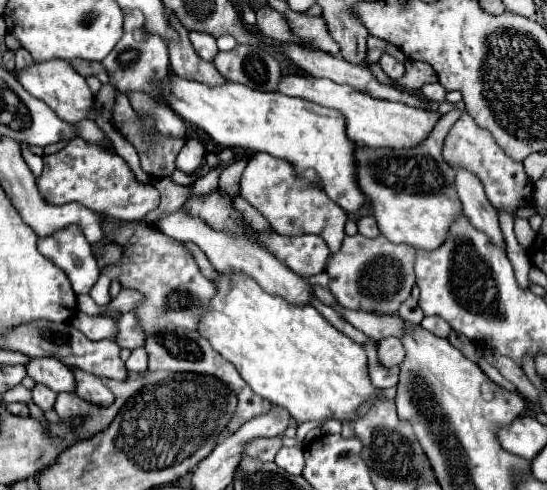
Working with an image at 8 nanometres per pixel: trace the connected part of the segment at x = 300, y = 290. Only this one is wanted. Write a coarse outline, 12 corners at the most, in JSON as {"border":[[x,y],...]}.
{"border":[[186,210],[156,228],[198,244],[218,272],[246,274],[268,294],[310,304],[312,284],[246,238]]}

